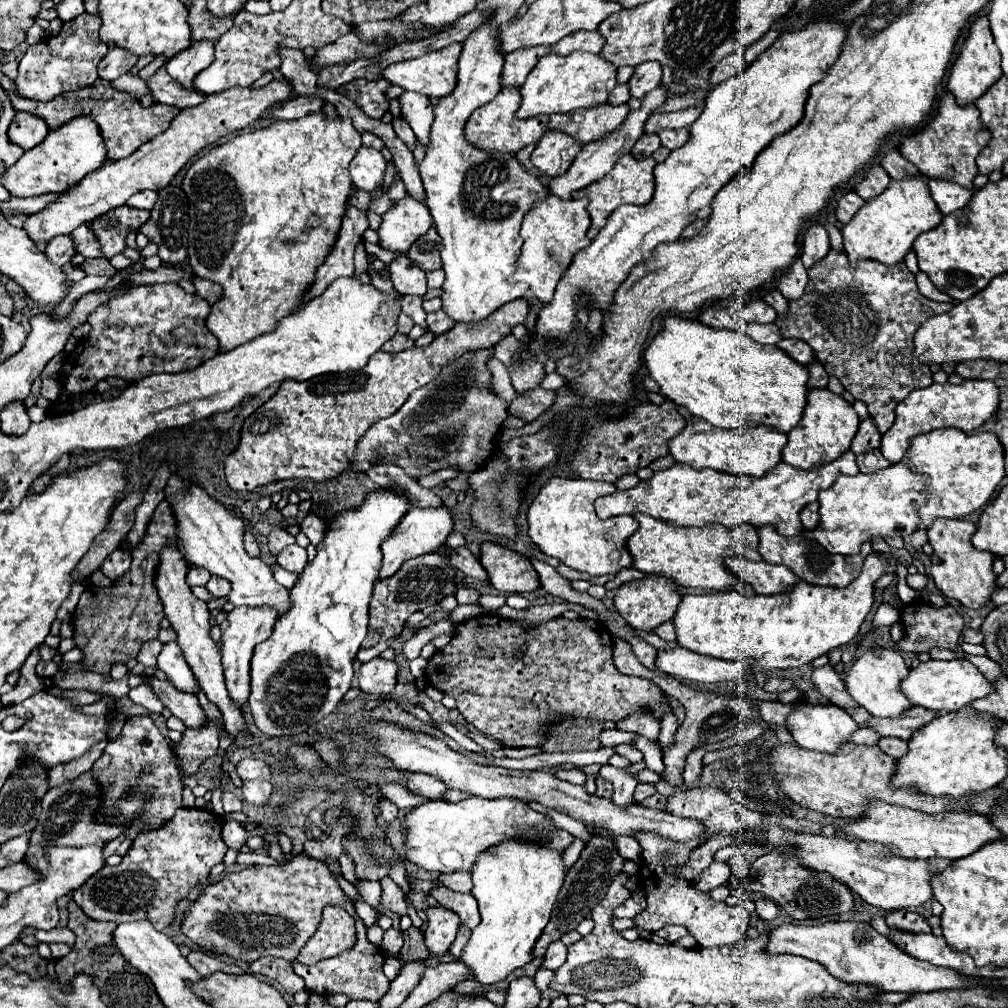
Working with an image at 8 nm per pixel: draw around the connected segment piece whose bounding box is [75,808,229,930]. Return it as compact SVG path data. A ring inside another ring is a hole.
M177 808L175 816L163 824L163 828L139 834L119 866L103 866L101 872L95 872L79 890L75 890L75 902L93 920L111 920L117 924L149 920L157 930L165 930L173 924L177 904L209 878L209 872L215 864L223 862L229 846L225 844L221 832L223 818L219 814L205 808Z

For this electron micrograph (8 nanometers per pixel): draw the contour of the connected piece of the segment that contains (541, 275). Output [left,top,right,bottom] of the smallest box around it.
[511,188,591,302]

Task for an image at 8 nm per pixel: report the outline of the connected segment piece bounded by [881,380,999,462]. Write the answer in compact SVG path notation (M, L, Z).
M963 380L961 384L931 384L921 390L913 390L895 408L895 422L883 434L881 452L889 462L899 462L909 448L909 440L917 434L925 434L935 428L959 428L963 432L977 430L985 420L989 420L999 410L999 392L993 382L987 380Z

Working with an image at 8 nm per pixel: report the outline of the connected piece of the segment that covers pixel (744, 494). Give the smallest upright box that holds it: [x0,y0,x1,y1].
[595,450,859,536]

